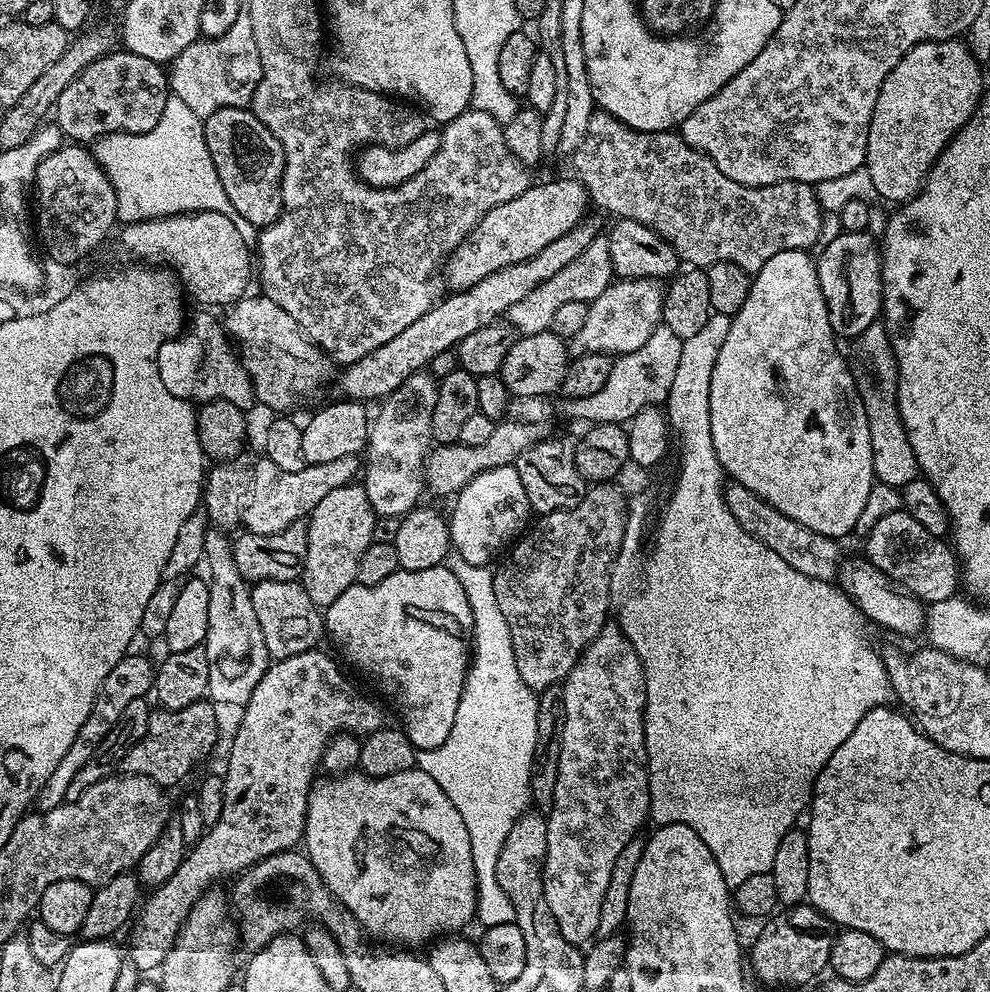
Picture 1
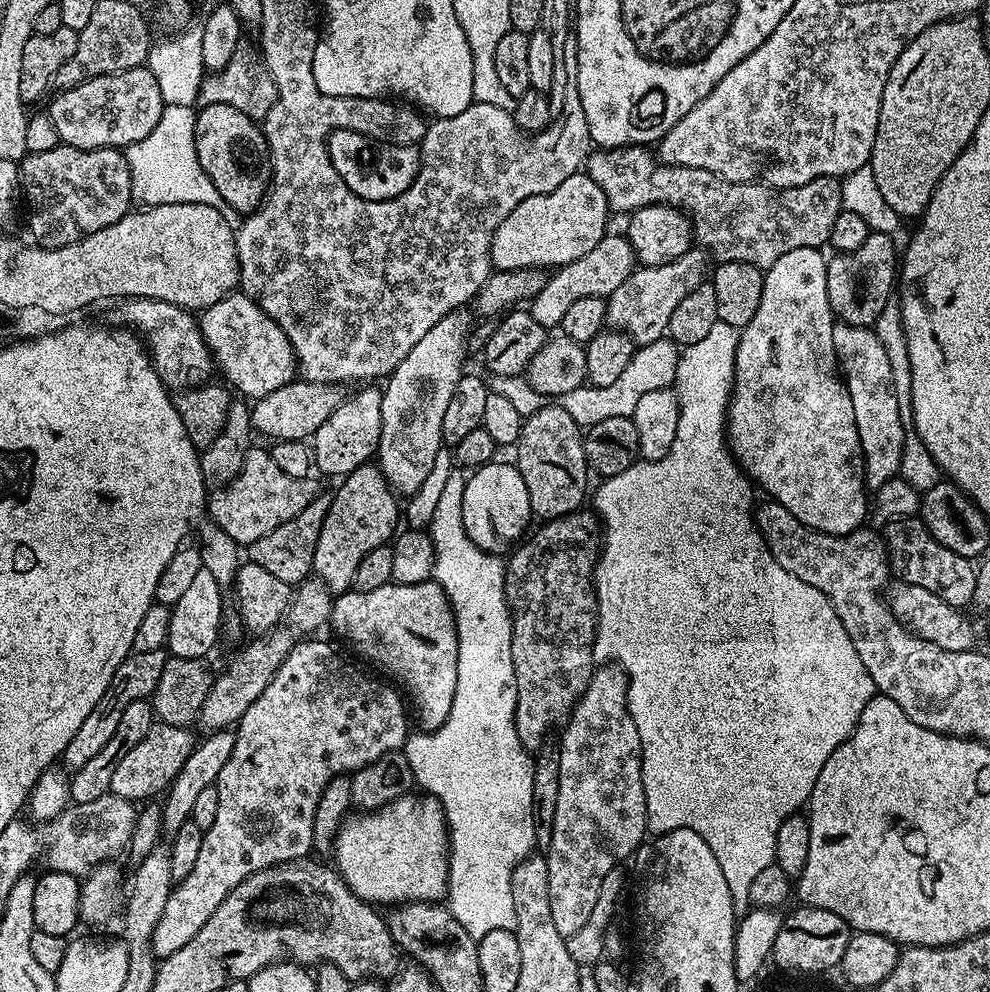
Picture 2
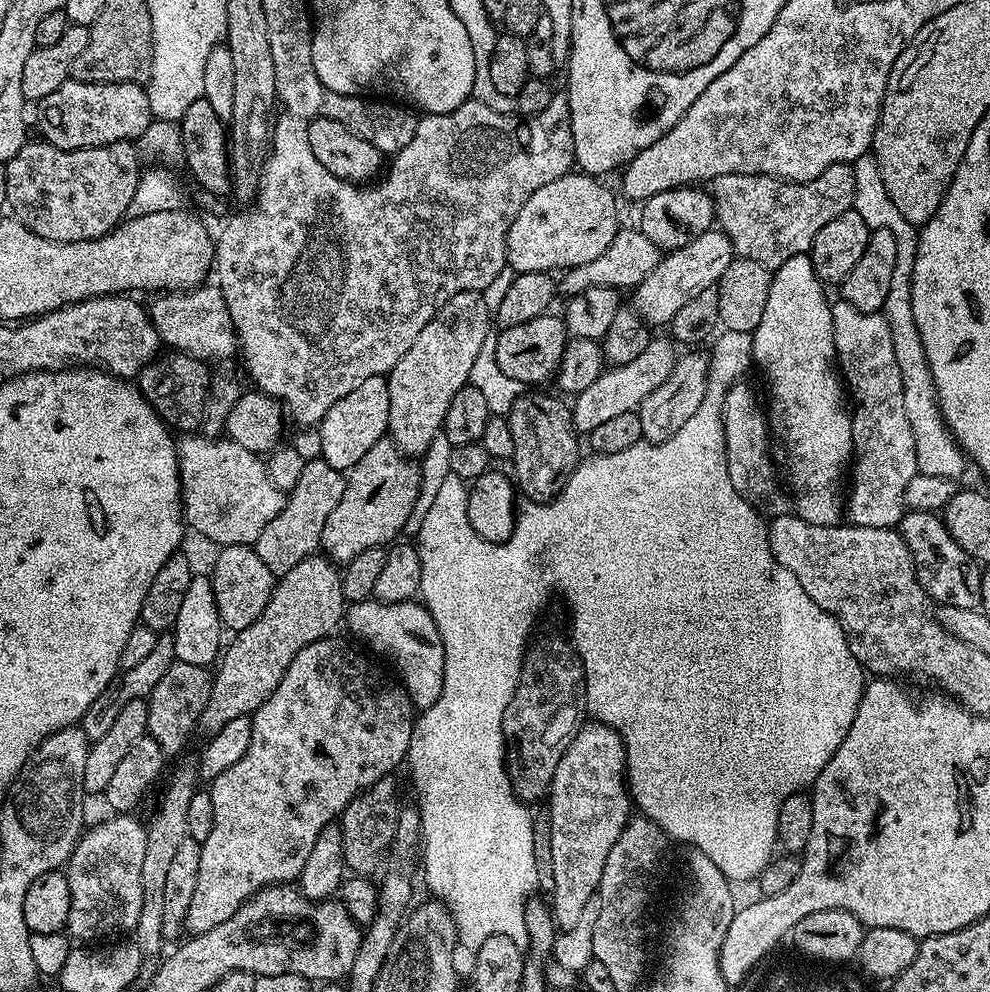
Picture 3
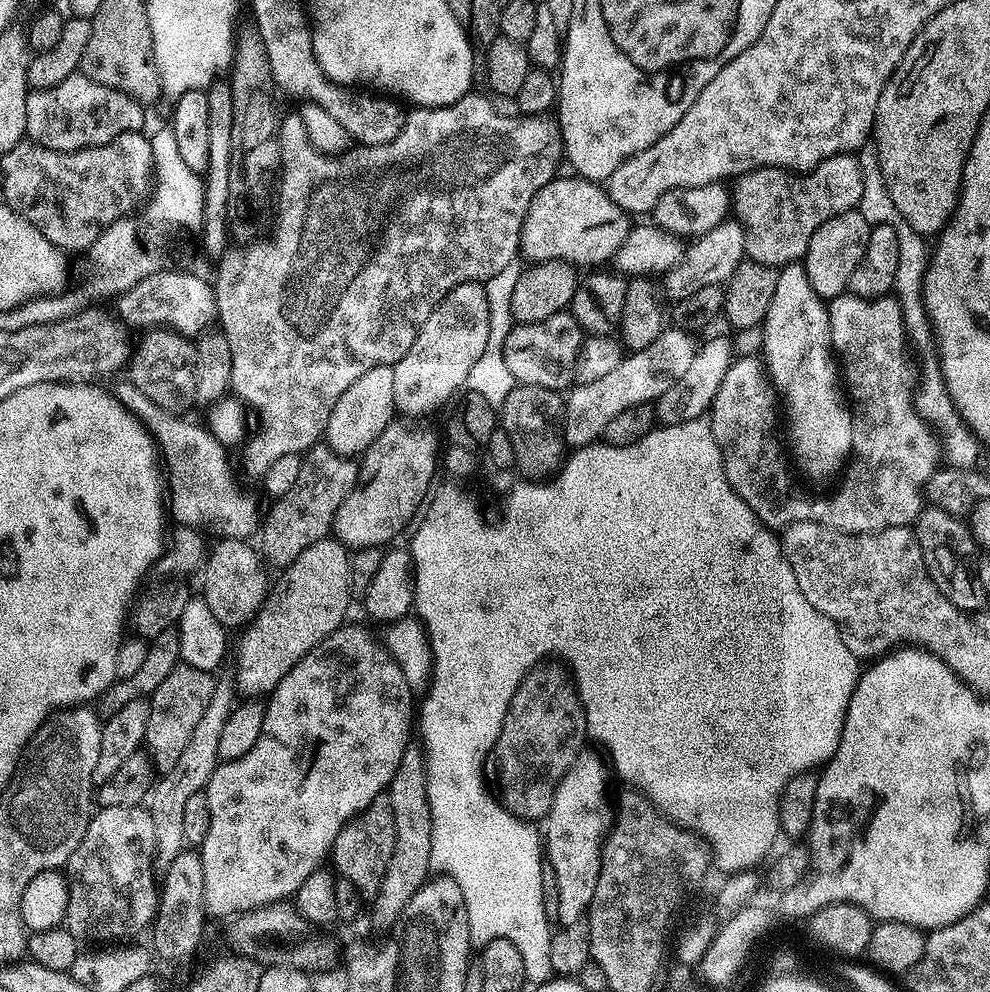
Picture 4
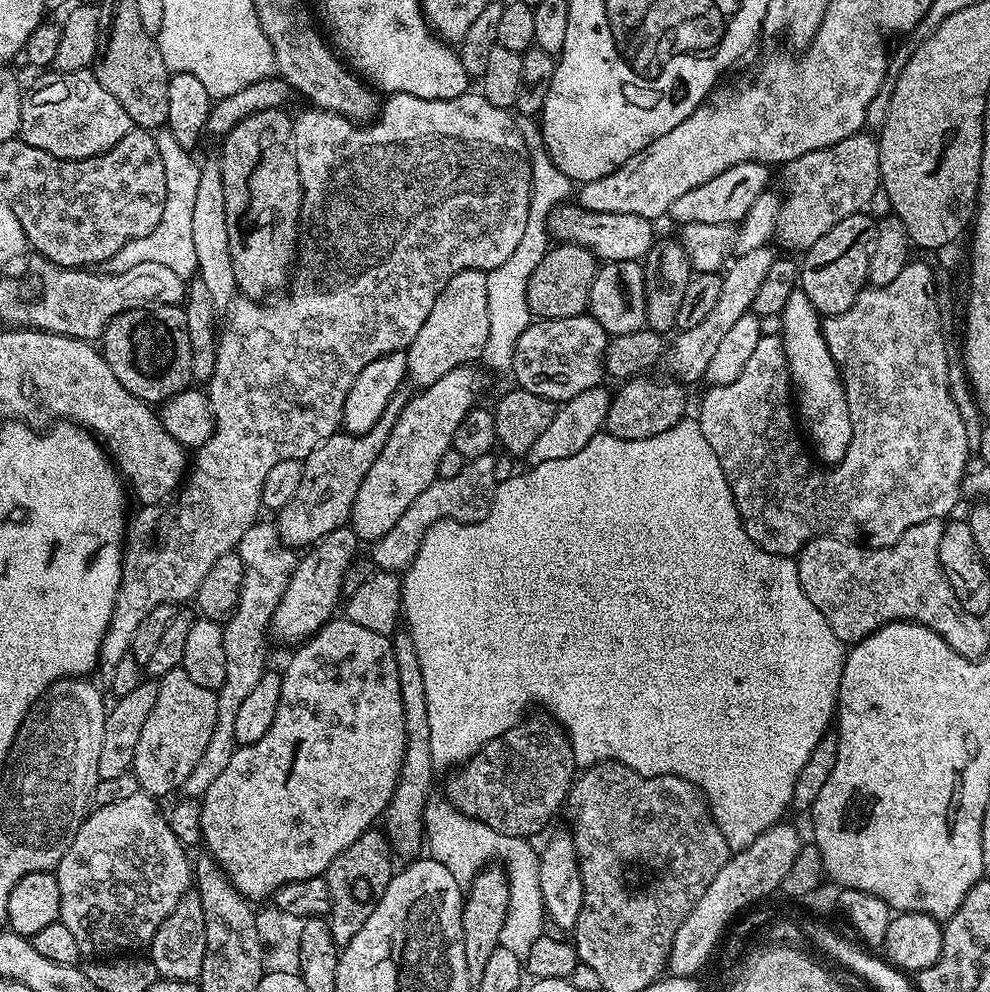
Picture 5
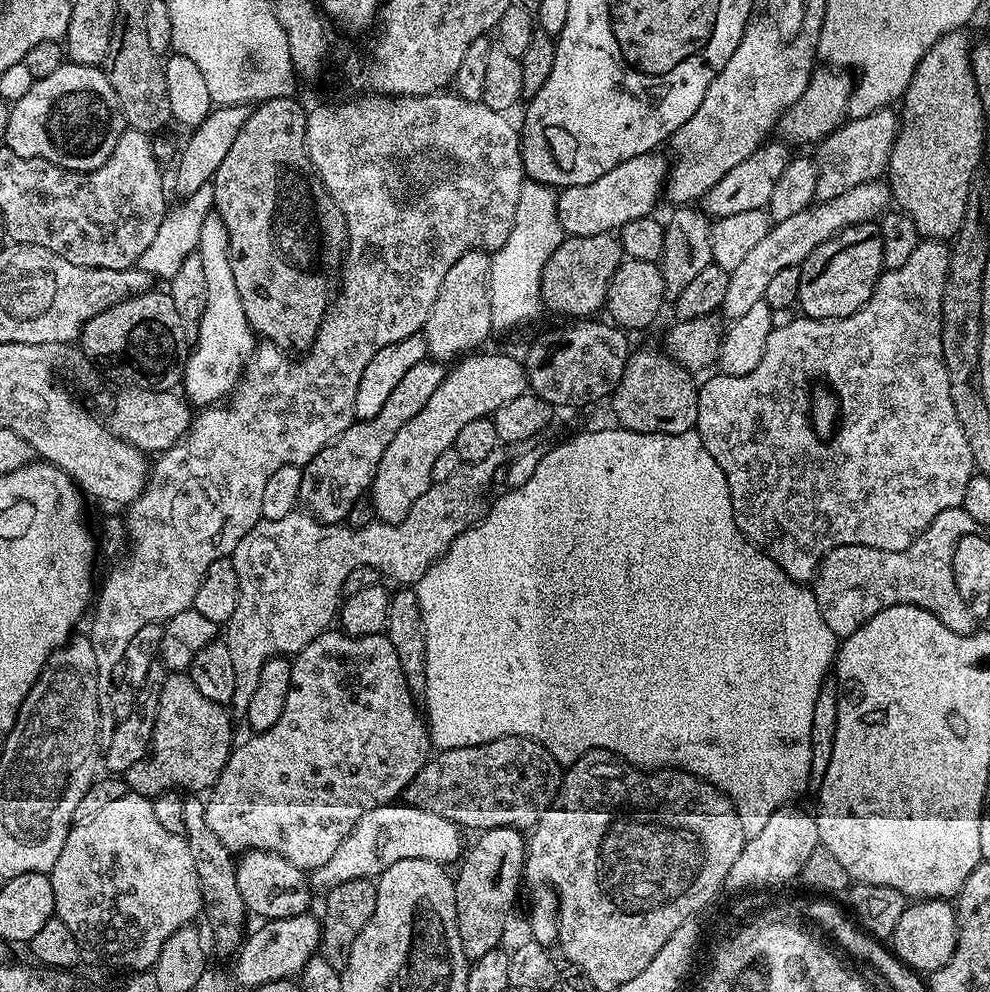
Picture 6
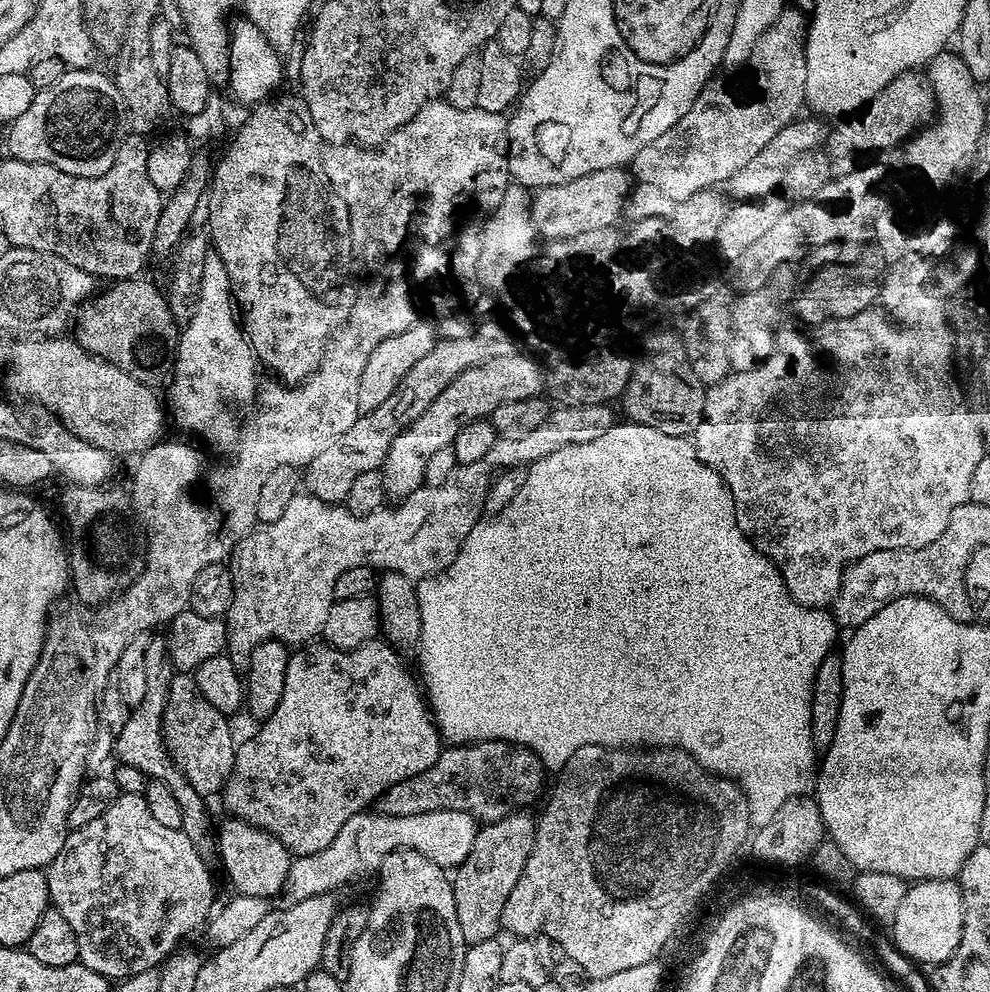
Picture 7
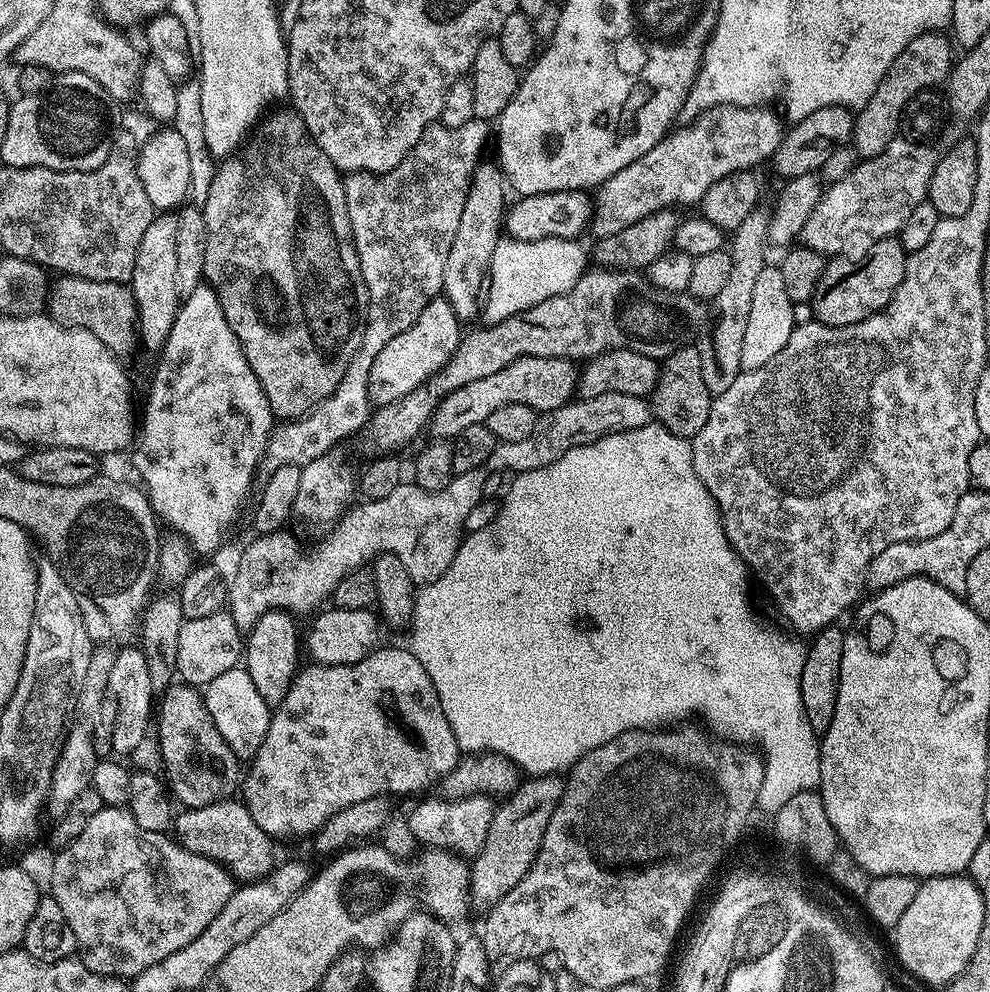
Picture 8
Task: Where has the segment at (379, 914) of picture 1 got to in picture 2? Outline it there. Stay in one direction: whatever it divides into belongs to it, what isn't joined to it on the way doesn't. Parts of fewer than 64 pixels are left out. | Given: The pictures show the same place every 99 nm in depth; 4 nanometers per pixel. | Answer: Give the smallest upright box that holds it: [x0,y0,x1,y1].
[334,794,448,906]

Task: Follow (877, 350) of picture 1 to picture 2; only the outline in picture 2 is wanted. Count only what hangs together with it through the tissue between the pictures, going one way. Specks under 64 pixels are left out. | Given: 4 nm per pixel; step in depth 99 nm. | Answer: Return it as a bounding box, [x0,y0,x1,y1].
[874,299,942,490]

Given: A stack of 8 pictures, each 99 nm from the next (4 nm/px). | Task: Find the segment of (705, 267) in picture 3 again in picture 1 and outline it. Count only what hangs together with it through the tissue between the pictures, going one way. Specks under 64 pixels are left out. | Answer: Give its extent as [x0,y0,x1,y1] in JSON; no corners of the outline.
[567,280,664,358]

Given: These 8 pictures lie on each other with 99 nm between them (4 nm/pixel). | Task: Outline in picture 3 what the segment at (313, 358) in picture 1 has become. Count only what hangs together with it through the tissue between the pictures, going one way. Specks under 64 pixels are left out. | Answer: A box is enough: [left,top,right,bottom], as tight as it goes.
[150,286,238,362]

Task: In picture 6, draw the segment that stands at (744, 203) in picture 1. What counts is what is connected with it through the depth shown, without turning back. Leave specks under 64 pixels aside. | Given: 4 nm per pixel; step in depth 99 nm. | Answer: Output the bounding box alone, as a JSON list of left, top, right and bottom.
[814,107,901,201]

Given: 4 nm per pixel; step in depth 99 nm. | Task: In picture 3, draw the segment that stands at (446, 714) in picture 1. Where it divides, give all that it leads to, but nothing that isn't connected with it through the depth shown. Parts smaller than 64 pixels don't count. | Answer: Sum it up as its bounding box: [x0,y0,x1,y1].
[347,598,444,710]

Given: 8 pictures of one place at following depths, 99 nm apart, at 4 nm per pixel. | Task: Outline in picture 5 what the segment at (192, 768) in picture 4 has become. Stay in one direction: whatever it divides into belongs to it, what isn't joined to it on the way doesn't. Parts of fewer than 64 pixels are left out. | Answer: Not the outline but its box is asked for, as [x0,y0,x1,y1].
[182,522,298,798]

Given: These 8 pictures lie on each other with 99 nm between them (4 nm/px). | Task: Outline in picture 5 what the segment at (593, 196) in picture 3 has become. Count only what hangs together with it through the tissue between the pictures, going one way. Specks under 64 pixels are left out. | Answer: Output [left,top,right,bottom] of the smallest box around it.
[548,202,656,261]

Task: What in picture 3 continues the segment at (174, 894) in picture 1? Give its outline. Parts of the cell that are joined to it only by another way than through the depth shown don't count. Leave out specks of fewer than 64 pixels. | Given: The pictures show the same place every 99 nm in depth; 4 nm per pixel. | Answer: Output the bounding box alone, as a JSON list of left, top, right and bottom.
[186,638,414,934]

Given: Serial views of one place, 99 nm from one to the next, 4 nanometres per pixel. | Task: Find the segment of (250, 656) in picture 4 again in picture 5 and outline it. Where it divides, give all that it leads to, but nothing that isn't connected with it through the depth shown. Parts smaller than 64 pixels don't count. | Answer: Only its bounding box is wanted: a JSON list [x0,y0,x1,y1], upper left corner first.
[270,525,360,644]

